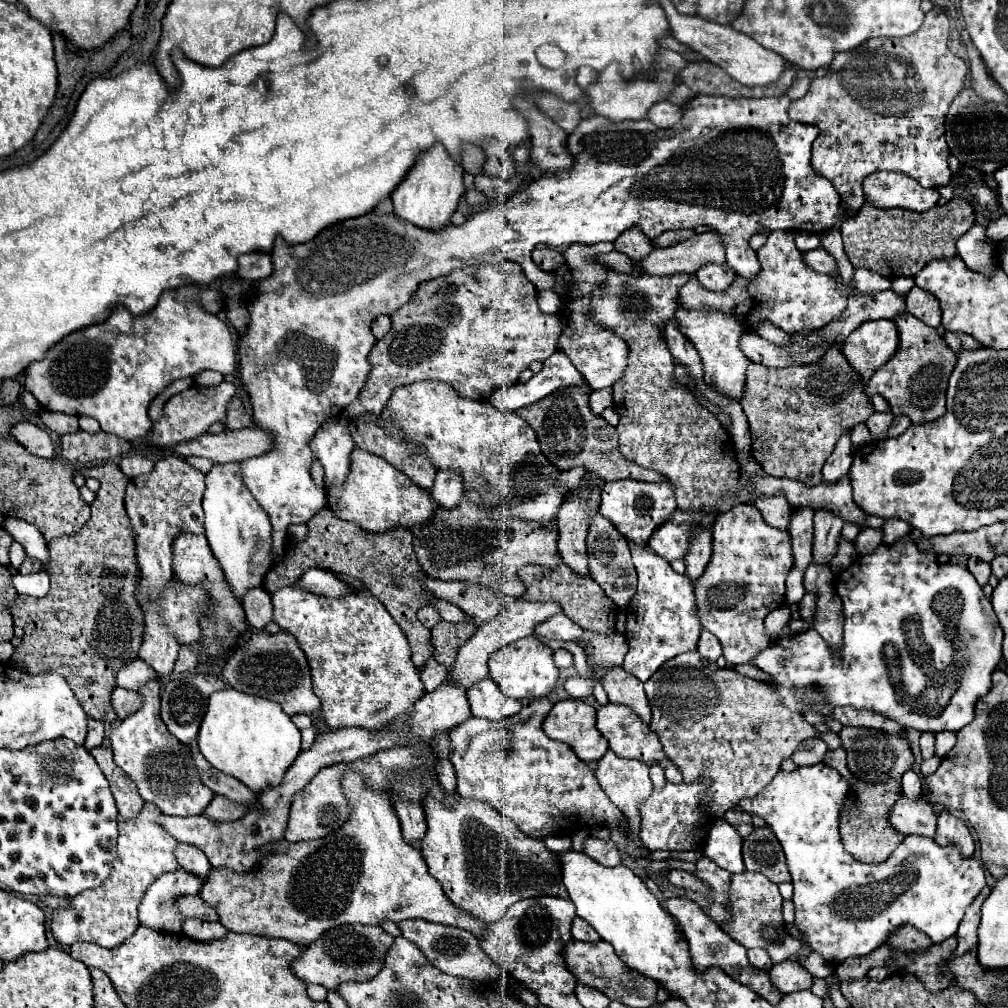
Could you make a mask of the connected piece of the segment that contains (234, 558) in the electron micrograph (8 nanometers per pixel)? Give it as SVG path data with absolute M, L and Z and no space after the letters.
M216 464L206 474L204 492L204 534L212 548L212 554L224 570L226 582L232 594L242 602L250 588L260 588L266 574L274 568L272 556L272 524L268 514L260 508L250 490L238 476L238 464Z

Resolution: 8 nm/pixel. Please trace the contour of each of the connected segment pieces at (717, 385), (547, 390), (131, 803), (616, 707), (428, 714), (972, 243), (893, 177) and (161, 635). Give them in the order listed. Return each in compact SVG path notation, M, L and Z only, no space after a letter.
M678 308L676 320L680 324L680 330L686 334L686 338L696 346L702 364L704 364L704 382L718 392L720 396L728 400L740 402L744 398L744 386L746 386L746 370L750 360L744 356L744 352L738 348L738 340L744 332L742 324L730 316L718 314L718 312L692 312Z
M554 352L546 362L542 372L534 374L526 384L514 384L514 388L502 388L492 396L492 404L500 410L518 410L522 406L534 404L562 388L584 388L586 394L592 394L592 388L580 376L580 372L572 366L572 362L560 354Z
M100 746L100 748L94 748L90 754L96 758L100 770L104 772L104 776L110 784L110 790L112 790L114 800L118 804L118 812L124 818L138 816L142 806L144 806L144 800L140 798L140 794L136 790L136 784L130 780L130 776L114 764L112 752Z
M608 702L608 704L600 706L598 712L596 712L596 728L608 740L610 750L616 752L616 756L628 758L628 760L638 760L638 762L646 764L648 768L658 764L658 766L664 768L664 774L666 774L668 782L672 782L672 784L680 784L682 782L680 768L664 754L658 736L648 728L648 724L644 724L640 720L640 716L634 714L632 708L628 708L624 704L614 704L614 702Z
M446 680L416 704L412 724L416 724L416 732L420 732L424 740L430 740L436 732L446 732L470 716L466 688Z
M974 224L966 234L962 234L956 242L958 256L964 260L964 264L980 274L992 276L996 272L998 264L998 244L994 244L986 236L984 224Z
M874 172L864 178L864 198L876 208L906 208L924 212L936 206L940 194L922 188L914 178L894 172Z
M154 602L148 608L144 608L144 618L146 618L146 630L140 648L140 658L146 664L150 664L158 676L170 676L180 646L176 644L176 640L172 640L172 634L164 628Z

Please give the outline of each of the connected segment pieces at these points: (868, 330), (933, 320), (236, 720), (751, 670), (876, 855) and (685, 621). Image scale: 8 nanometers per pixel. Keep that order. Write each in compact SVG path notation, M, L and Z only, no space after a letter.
M876 320L868 322L842 346L844 356L850 360L850 364L864 376L864 382L870 380L872 372L882 366L888 358L894 356L898 348L898 330L892 320Z
M914 286L910 294L906 296L906 308L910 314L914 314L924 324L932 328L940 326L940 304L932 294Z
M226 688L210 696L198 732L198 748L216 770L238 778L254 794L260 794L264 788L280 784L280 778L300 754L300 730L280 704Z
M751 663L736 665L734 666L734 669L738 673L744 676L748 676L752 679L756 679L756 680L760 680L764 682L770 682L768 675L764 673L763 671L761 671L760 669L758 669L757 667L755 667Z
M836 748L836 750L828 750L824 764L836 768L842 772L842 776L848 780L852 794L848 794L848 800L844 802L844 810L842 820L840 820L840 836L844 842L844 848L856 856L858 860L866 862L866 864L880 864L884 862L890 852L900 844L900 840L904 836L900 836L894 828L890 828L886 814L890 810L890 806L896 802L896 796L900 794L900 782L898 780L890 780L890 782L882 782L882 784L864 784L860 780L856 780L846 766L846 752L844 748Z
M628 540L628 546L638 572L638 592L626 610L628 654L624 656L624 670L636 676L640 682L646 682L664 662L678 654L696 650L702 624L696 612L694 586L688 576L674 572L668 560L652 552L648 544L632 544Z

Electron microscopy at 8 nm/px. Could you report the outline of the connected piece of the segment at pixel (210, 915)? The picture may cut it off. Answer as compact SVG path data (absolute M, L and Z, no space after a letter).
M182 896L178 900L178 908L186 918L200 918L208 922L218 922L216 910L212 910L210 904L206 904L200 896Z

